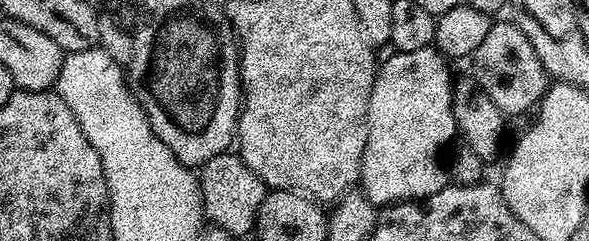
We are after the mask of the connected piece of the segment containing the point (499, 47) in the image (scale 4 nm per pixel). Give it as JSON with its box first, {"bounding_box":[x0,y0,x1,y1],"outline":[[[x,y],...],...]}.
{"bounding_box":[470,21,550,116],"outline":[[[511,21],[493,22],[490,33],[482,40],[482,45],[470,57],[471,74],[476,84],[498,105],[505,116],[520,115],[523,111],[531,112],[544,98],[544,92],[550,86],[550,76],[544,70],[542,61],[538,61],[538,53],[534,53],[534,45],[530,45],[526,33],[518,29]]]}

